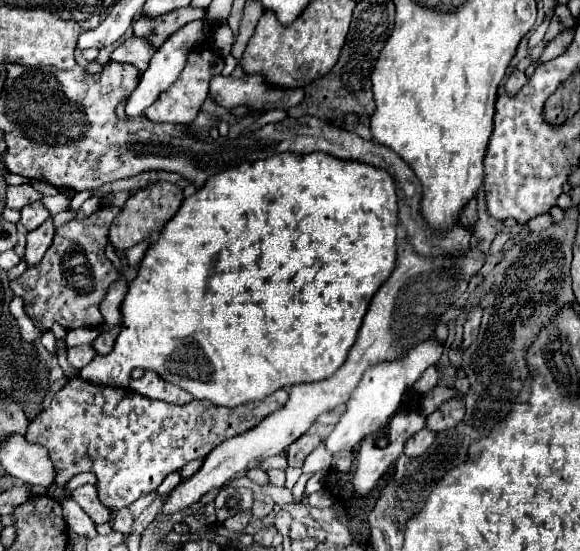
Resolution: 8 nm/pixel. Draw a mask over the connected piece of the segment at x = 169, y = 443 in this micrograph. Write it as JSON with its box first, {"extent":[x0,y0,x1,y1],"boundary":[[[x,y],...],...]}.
{"extent":[25,378,287,508],"boundary":[[[71,378],[53,398],[51,406],[31,420],[25,438],[33,444],[41,444],[49,450],[53,466],[57,470],[55,484],[67,484],[75,474],[93,472],[97,476],[97,494],[107,508],[127,508],[137,498],[157,490],[163,478],[171,472],[181,470],[187,462],[195,458],[205,458],[217,444],[251,430],[267,414],[279,410],[287,402],[287,390],[275,390],[263,400],[247,402],[237,408],[215,406],[209,400],[193,400],[185,406],[167,404],[161,400],[151,400],[129,388],[107,388],[83,382],[81,378]]]}

